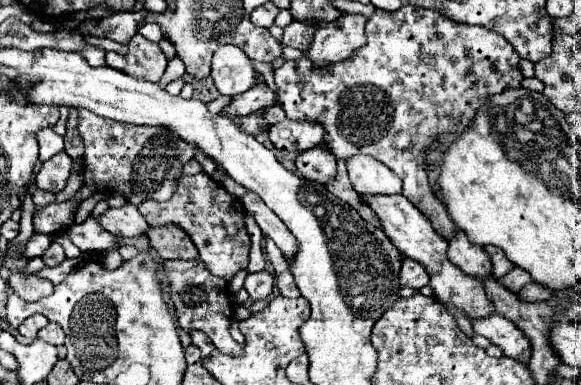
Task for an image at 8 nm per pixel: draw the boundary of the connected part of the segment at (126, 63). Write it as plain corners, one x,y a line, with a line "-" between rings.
136,34
128,42
128,54
122,56
116,52
108,52
106,64
116,66
118,70
128,70
128,74
136,78
150,78
152,82
156,82
162,78
168,58
158,42
152,42
142,34

